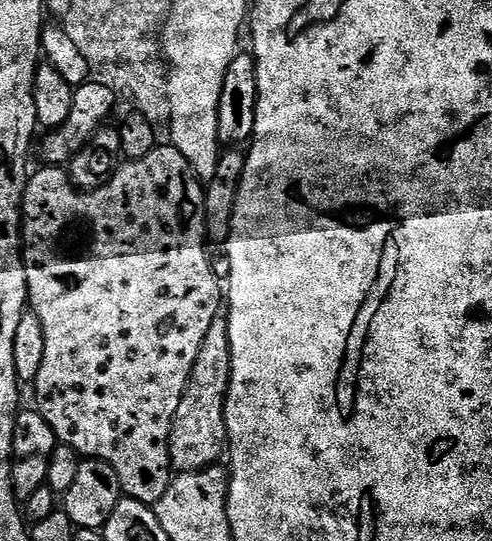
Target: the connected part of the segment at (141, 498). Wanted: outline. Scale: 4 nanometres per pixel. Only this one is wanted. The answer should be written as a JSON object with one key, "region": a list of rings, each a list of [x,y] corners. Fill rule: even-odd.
{"region":[[[159,144],[155,146],[152,152],[148,152],[148,156],[143,158],[135,158],[126,160],[119,165],[118,170],[112,176],[112,180],[108,184],[104,184],[104,188],[99,190],[80,190],[75,186],[69,173],[61,166],[43,165],[42,170],[38,170],[29,175],[26,179],[26,191],[22,197],[22,259],[26,261],[26,292],[28,295],[29,309],[40,320],[40,324],[44,328],[44,364],[40,364],[40,372],[36,375],[32,383],[32,389],[38,393],[38,403],[36,409],[38,413],[44,416],[44,420],[48,420],[48,424],[52,428],[52,432],[58,437],[59,443],[64,446],[70,446],[83,459],[98,458],[101,462],[112,464],[112,468],[116,468],[116,472],[120,476],[120,484],[122,485],[123,495],[127,498],[134,498],[137,502],[145,502],[153,504],[160,500],[160,496],[164,496],[164,492],[168,492],[172,481],[172,465],[170,459],[170,433],[172,432],[172,424],[176,416],[176,408],[180,408],[180,400],[186,391],[186,385],[190,382],[192,376],[192,368],[196,364],[196,360],[202,351],[204,344],[204,336],[208,336],[208,328],[212,328],[212,320],[216,320],[220,316],[221,308],[224,306],[224,286],[218,283],[218,278],[214,275],[214,270],[210,267],[210,258],[206,255],[206,246],[208,247],[208,235],[206,232],[206,191],[203,183],[197,174],[188,164],[188,160],[184,160],[184,156],[173,144]]]}

